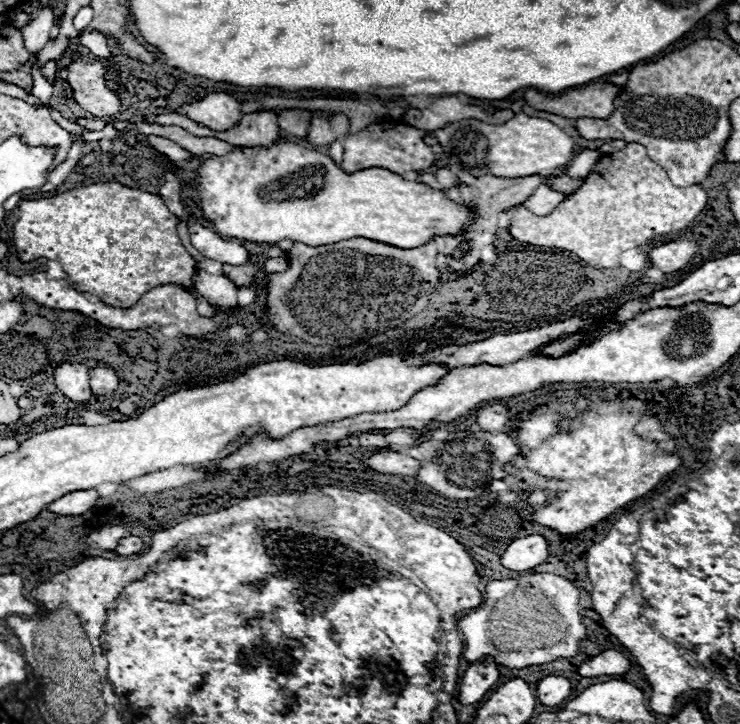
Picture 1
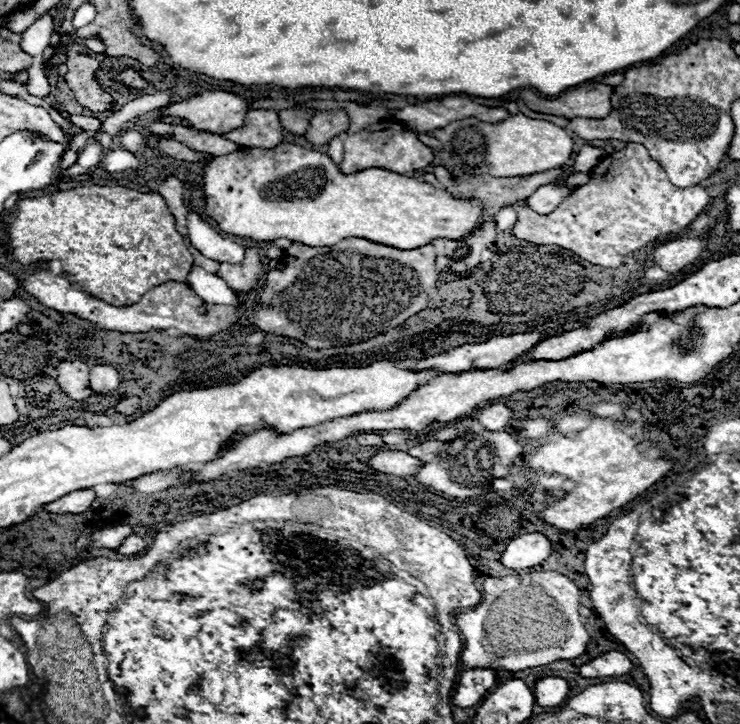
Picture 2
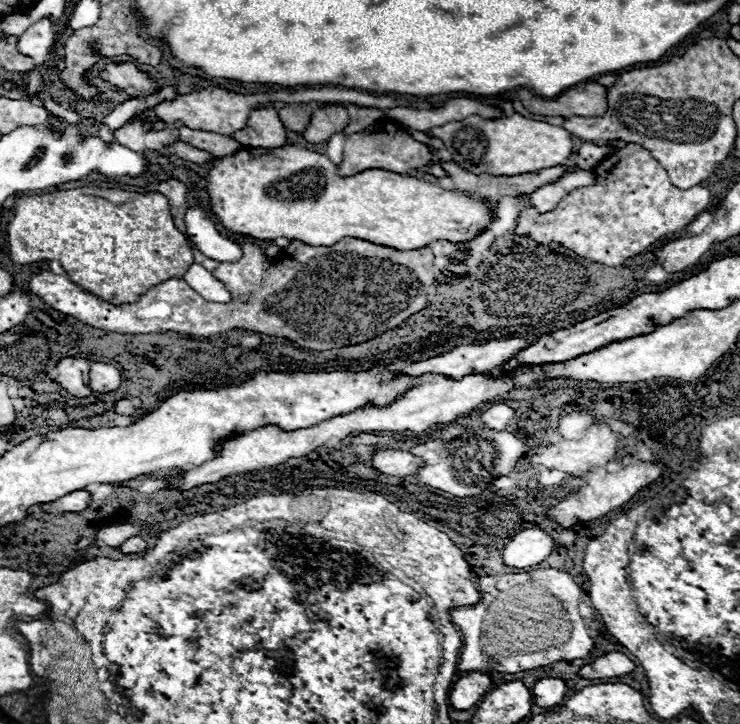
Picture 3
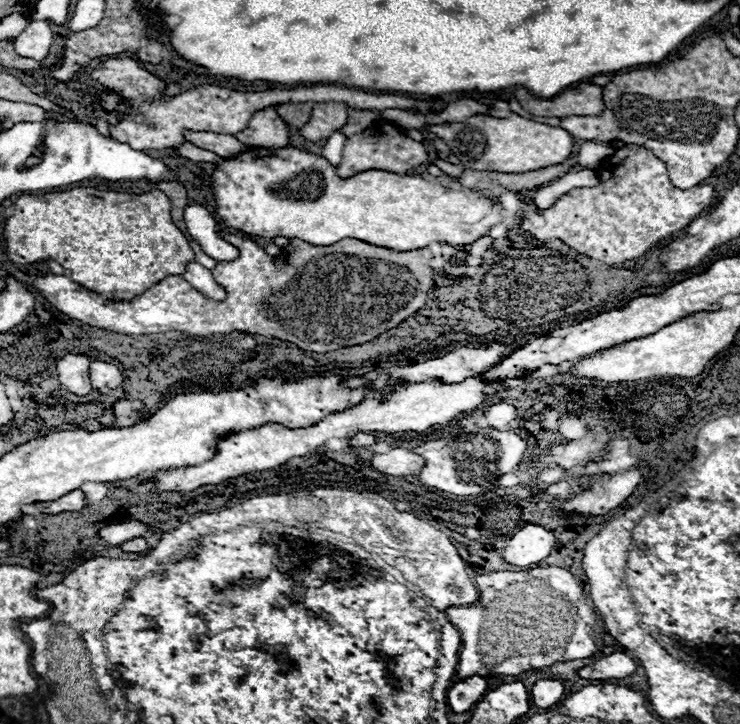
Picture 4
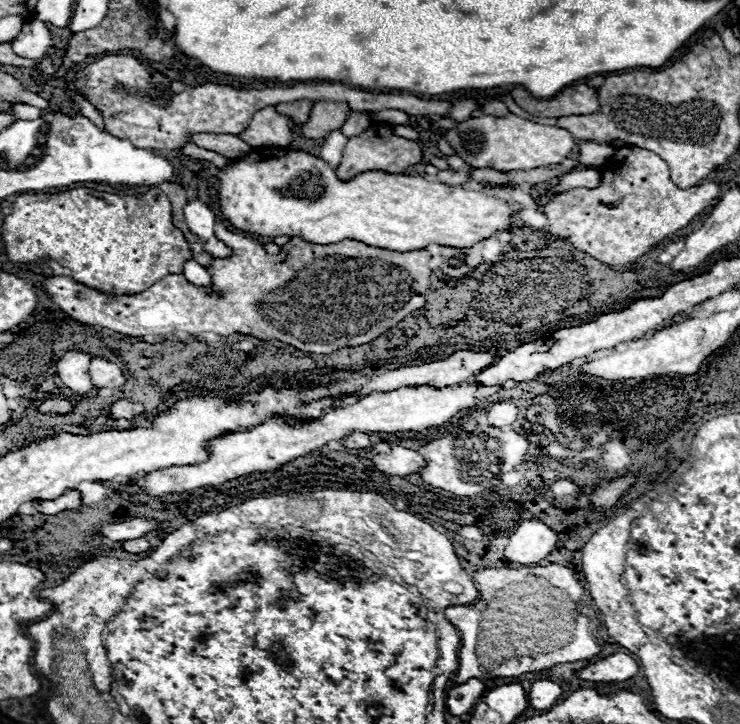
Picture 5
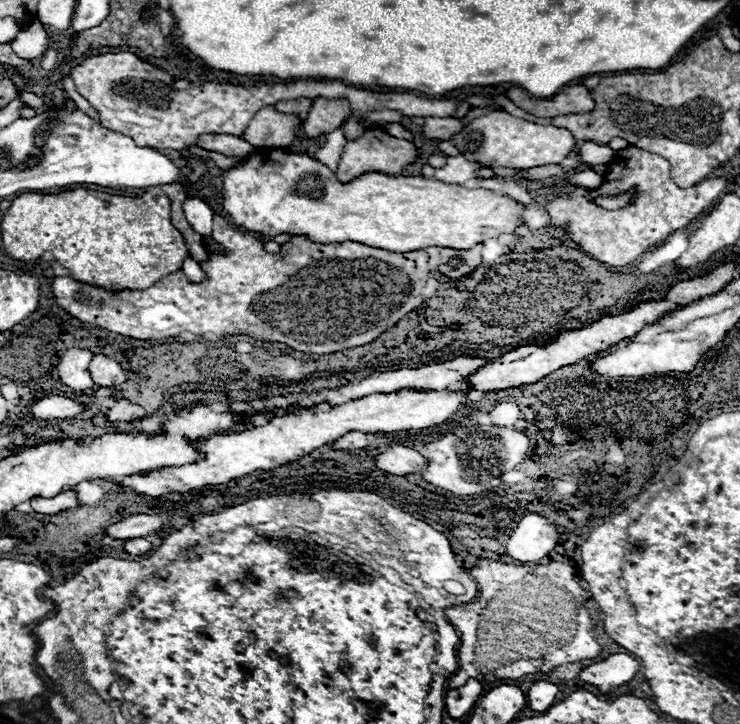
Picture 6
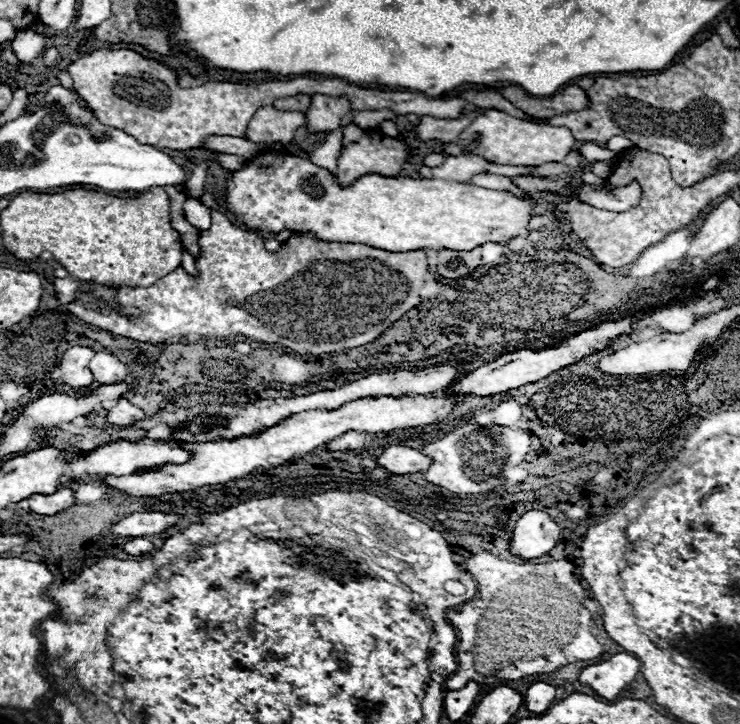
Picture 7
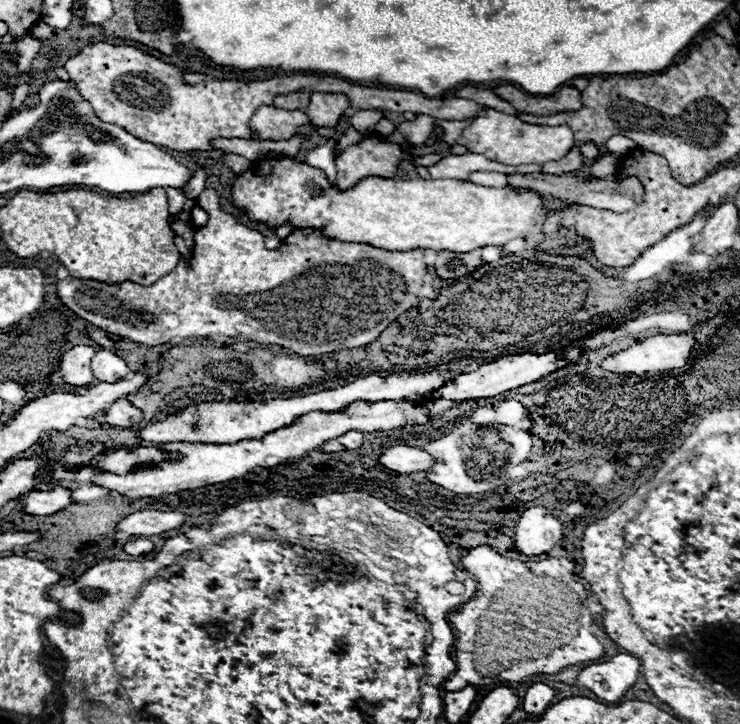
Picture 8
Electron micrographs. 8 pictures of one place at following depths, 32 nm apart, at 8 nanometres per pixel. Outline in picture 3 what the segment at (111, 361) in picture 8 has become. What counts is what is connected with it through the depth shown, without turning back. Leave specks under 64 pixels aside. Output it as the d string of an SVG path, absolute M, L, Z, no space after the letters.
M92 362L90 364L90 386L96 392L110 392L116 390L122 382L122 376L116 366L104 364L104 362Z

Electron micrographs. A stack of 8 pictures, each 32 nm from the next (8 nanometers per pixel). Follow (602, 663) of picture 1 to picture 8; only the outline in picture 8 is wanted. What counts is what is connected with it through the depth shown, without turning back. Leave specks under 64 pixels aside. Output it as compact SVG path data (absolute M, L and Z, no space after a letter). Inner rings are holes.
M618 654L604 664L594 664L584 668L578 676L578 682L590 692L594 692L598 698L604 698L608 702L620 702L624 692L636 682L638 670L640 662L634 656ZM598 676L602 676L606 688L596 680Z

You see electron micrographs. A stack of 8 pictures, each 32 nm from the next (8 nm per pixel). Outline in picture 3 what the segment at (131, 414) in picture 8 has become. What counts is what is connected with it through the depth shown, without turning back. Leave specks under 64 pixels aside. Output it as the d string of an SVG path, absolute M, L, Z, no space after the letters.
M132 398L132 400L118 400L118 402L116 402L116 414L130 416L130 414L134 414L140 406L142 406L142 404L140 404L138 398Z

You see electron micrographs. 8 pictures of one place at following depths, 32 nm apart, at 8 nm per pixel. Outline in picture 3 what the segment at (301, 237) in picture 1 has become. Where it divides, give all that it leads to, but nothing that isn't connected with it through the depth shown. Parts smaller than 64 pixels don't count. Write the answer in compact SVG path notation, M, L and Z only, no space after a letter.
M290 144L280 148L244 148L242 152L214 162L208 176L208 192L212 212L224 230L260 240L284 236L288 240L302 240L304 244L312 246L332 246L350 236L396 250L418 250L434 240L448 240L454 244L470 242L498 220L498 214L490 212L488 204L472 194L444 190L438 184L378 168L342 178L336 172L336 164L332 164L324 154L306 152L308 150Z

